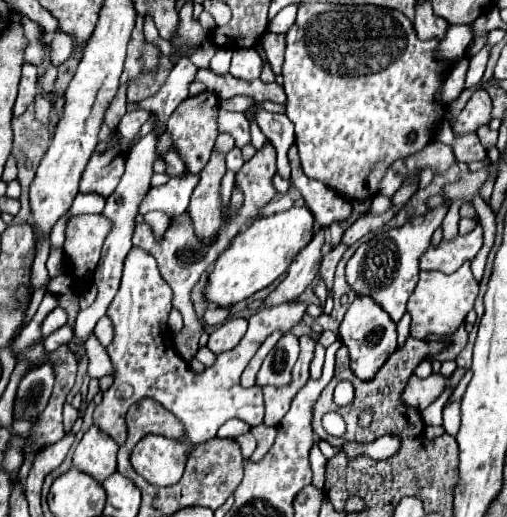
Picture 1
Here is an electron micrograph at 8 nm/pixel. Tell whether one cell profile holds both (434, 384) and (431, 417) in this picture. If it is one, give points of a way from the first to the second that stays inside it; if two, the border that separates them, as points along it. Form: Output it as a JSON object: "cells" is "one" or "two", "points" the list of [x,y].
{"cells":"two","points":[[419,413],[423,412],[437,398],[443,395],[443,393],[445,393],[447,389],[455,389]]}

